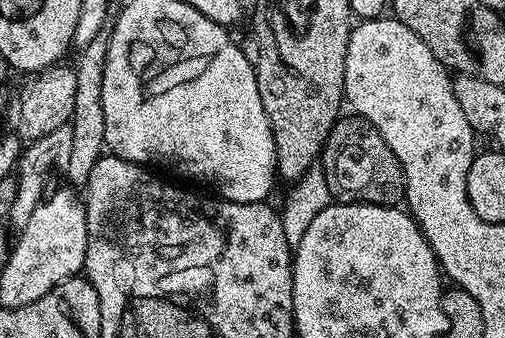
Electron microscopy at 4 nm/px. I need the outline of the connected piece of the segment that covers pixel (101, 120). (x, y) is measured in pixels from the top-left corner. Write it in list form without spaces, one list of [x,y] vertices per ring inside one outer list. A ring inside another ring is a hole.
[[[104,25],[90,40],[90,44],[80,51],[80,59],[74,62],[77,72],[77,88],[75,89],[75,103],[70,125],[72,139],[70,140],[70,156],[63,163],[62,170],[68,173],[68,178],[73,187],[80,188],[85,185],[90,176],[90,168],[98,164],[98,160],[106,153],[104,137],[106,136],[106,115],[102,113],[102,76],[106,68],[106,52],[108,41],[112,35],[111,25]]]

